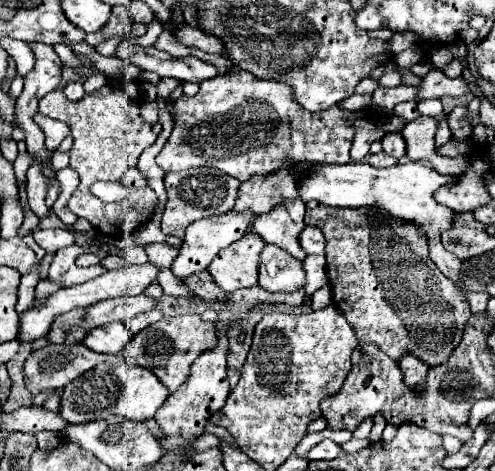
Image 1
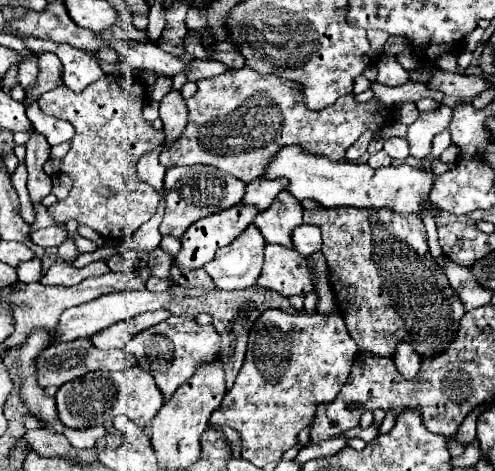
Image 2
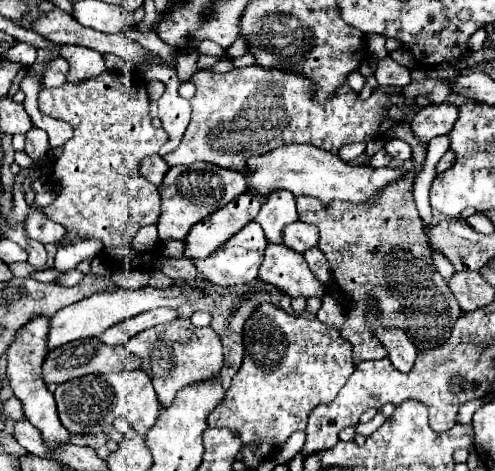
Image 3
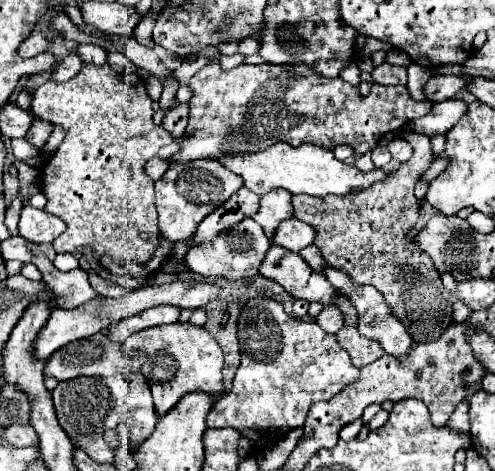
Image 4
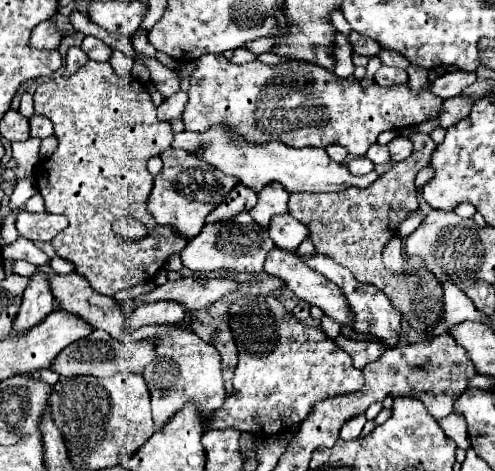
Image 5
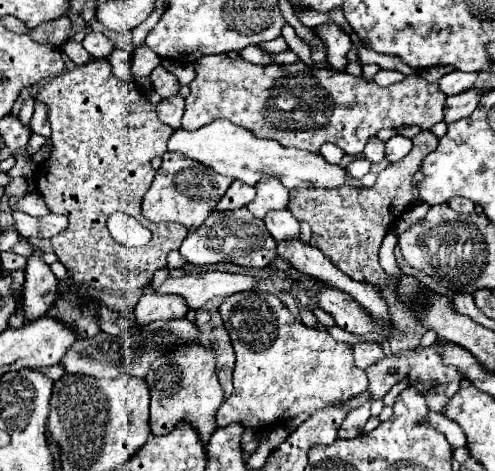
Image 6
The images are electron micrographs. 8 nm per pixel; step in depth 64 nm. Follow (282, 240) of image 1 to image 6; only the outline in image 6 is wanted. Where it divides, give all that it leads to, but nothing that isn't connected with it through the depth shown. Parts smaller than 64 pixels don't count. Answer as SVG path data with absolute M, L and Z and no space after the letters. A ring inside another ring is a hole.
M276 178L260 180L256 192L256 200L248 204L248 210L260 220L264 220L270 210L284 210L288 204L288 190Z

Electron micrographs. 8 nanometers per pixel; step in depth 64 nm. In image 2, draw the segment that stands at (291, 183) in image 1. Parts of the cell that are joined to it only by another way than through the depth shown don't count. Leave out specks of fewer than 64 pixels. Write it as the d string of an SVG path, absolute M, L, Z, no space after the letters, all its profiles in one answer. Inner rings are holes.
M256 178L246 184L242 202L252 204L258 210L266 210L282 190L288 190L288 180L284 180L284 178L278 178L278 180Z

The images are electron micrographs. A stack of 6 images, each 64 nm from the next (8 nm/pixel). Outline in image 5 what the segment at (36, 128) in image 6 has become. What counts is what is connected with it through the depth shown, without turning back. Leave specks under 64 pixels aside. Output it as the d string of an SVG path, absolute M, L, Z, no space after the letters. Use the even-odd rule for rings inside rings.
M32 116L30 118L30 136L32 138L48 138L52 136L54 130L52 130L52 122L44 116Z

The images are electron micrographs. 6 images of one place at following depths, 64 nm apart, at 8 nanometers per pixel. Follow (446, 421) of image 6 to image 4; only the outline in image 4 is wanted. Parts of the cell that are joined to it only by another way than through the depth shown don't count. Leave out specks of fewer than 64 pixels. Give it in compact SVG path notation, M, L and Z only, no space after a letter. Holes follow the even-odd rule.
M460 402L456 406L456 412L452 414L452 420L450 420L450 428L456 428L460 432L468 432L470 430L470 418L468 418L468 408L470 404L468 402Z

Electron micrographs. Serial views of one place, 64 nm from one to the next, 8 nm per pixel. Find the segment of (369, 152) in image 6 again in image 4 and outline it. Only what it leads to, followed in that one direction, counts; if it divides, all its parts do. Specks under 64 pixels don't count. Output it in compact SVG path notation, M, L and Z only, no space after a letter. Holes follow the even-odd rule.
M378 144L378 146L374 148L374 152L372 152L372 162L374 162L376 168L386 166L386 164L390 162L390 158L392 158L392 156L390 156L390 152L388 152L386 146L380 146L380 144Z

